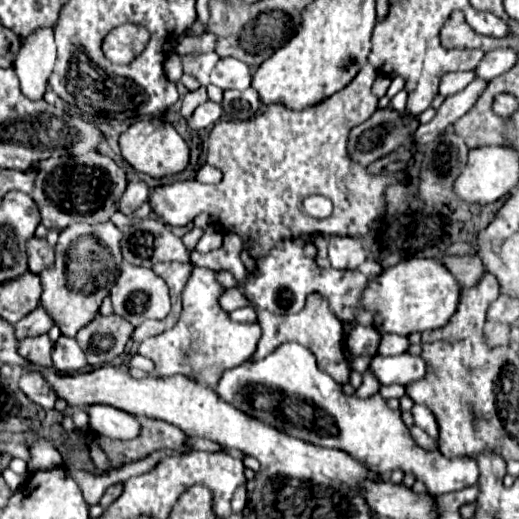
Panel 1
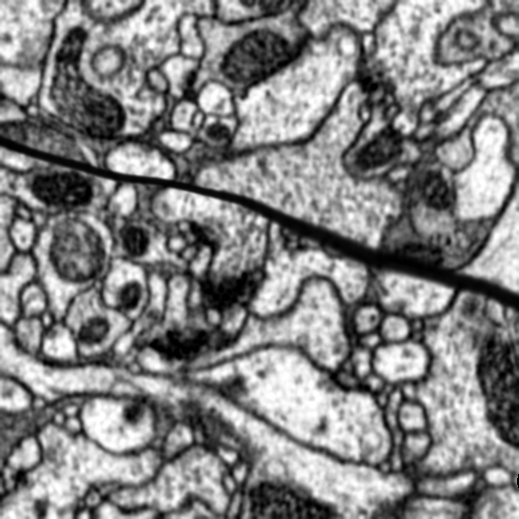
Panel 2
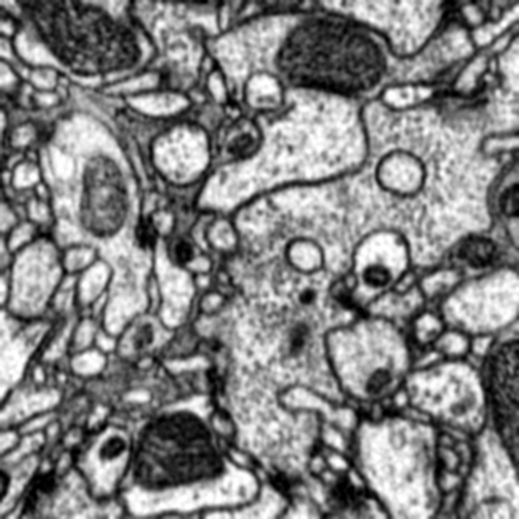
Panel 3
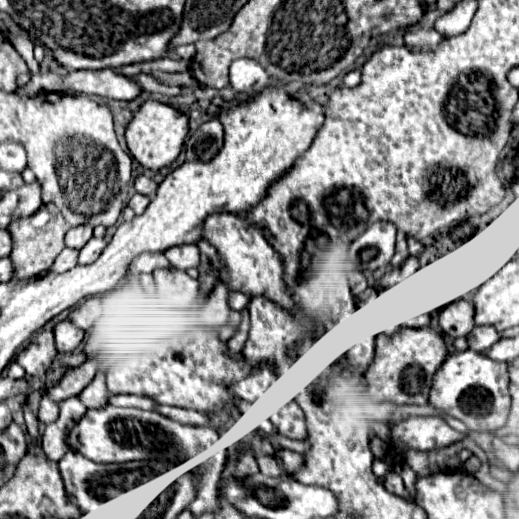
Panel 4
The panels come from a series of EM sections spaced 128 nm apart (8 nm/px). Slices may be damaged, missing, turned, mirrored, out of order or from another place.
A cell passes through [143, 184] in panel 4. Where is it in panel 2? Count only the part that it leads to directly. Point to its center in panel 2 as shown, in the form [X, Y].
[51, 190]

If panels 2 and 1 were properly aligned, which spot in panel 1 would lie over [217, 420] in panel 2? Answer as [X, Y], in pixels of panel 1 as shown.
[231, 421]

